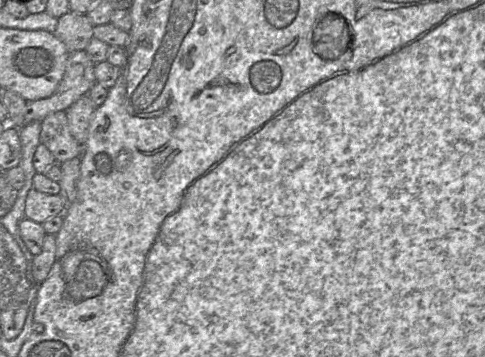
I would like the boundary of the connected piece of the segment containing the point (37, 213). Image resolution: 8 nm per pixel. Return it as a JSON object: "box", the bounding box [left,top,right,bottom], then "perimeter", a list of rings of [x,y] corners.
{"box":[25,188,65,224],"perimeter":[[[34,188],[28,191],[25,200],[25,218],[42,224],[51,217],[63,215],[64,212],[65,204],[59,194],[47,194]]]}

